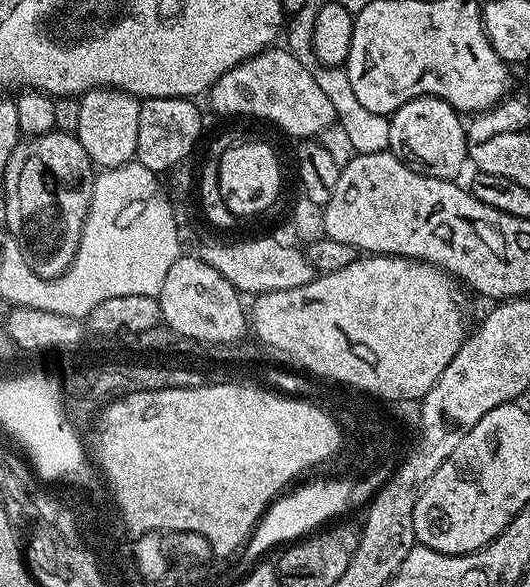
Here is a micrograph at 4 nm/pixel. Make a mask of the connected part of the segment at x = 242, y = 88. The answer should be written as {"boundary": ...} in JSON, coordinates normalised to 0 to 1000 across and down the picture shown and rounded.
{"boundary":[[[540,80],[525,82],[496,83],[481,97],[455,104],[451,111],[415,128],[415,135],[408,135],[392,153],[396,186],[404,193],[421,193],[426,199],[489,199],[491,204],[534,220],[543,232],[562,233],[560,237],[598,235],[621,213],[632,211],[626,174],[604,155],[591,123],[574,114]]]}

